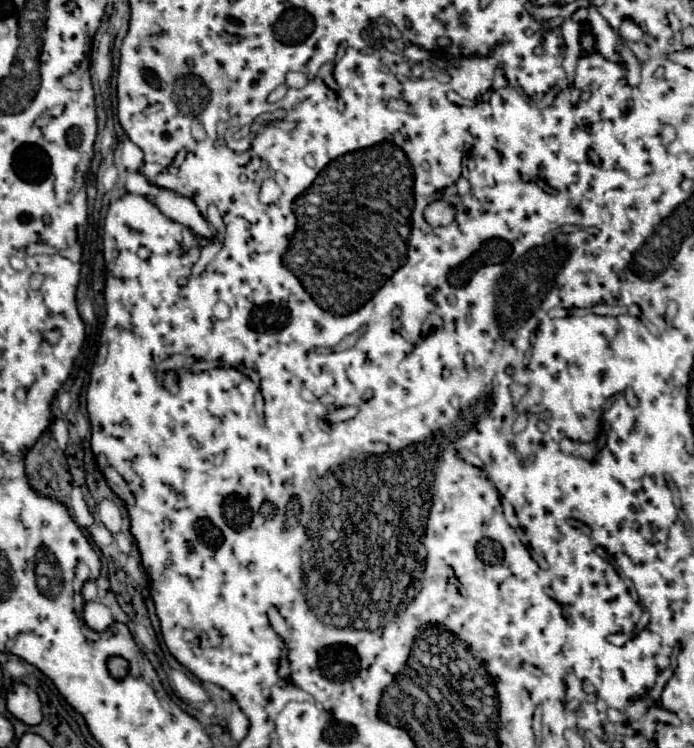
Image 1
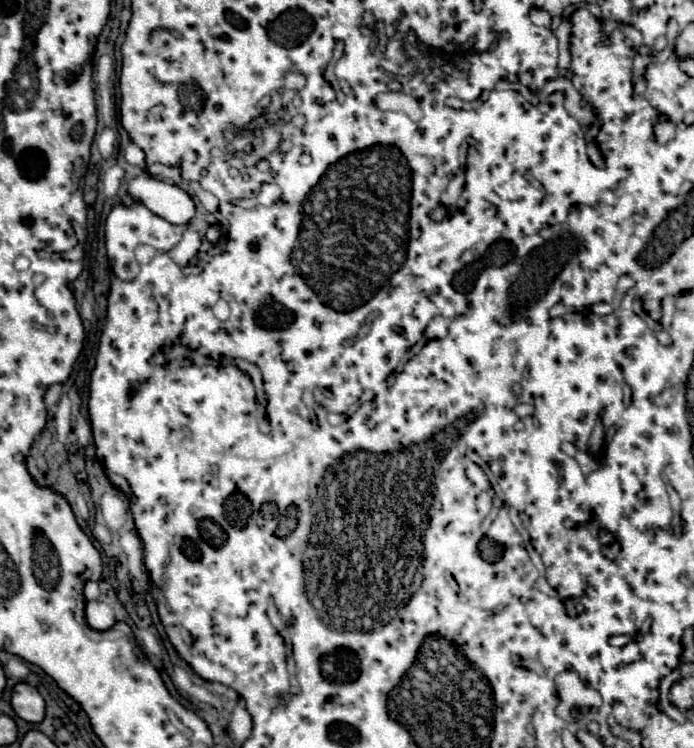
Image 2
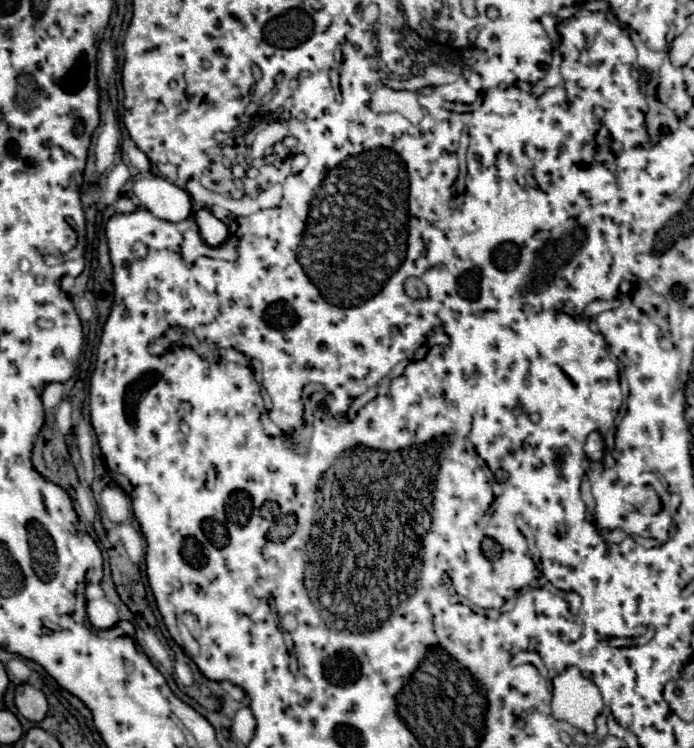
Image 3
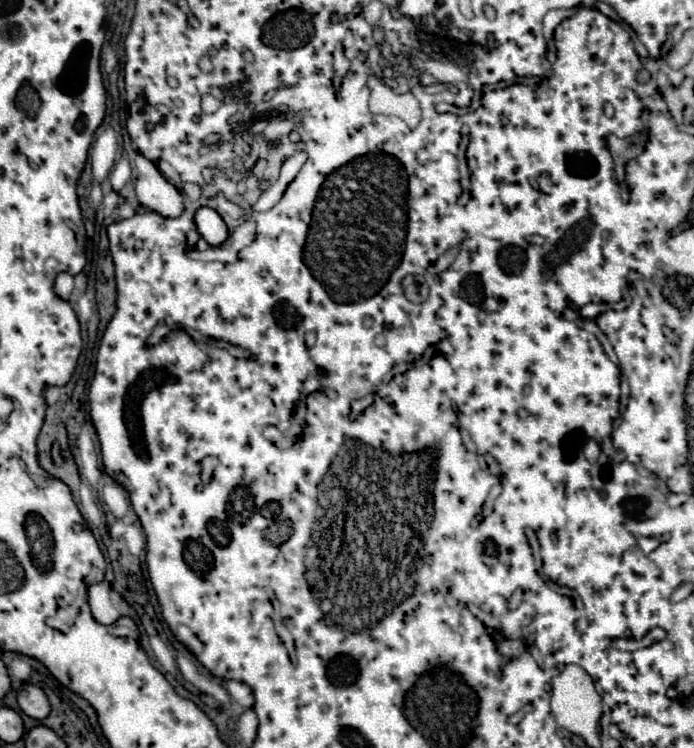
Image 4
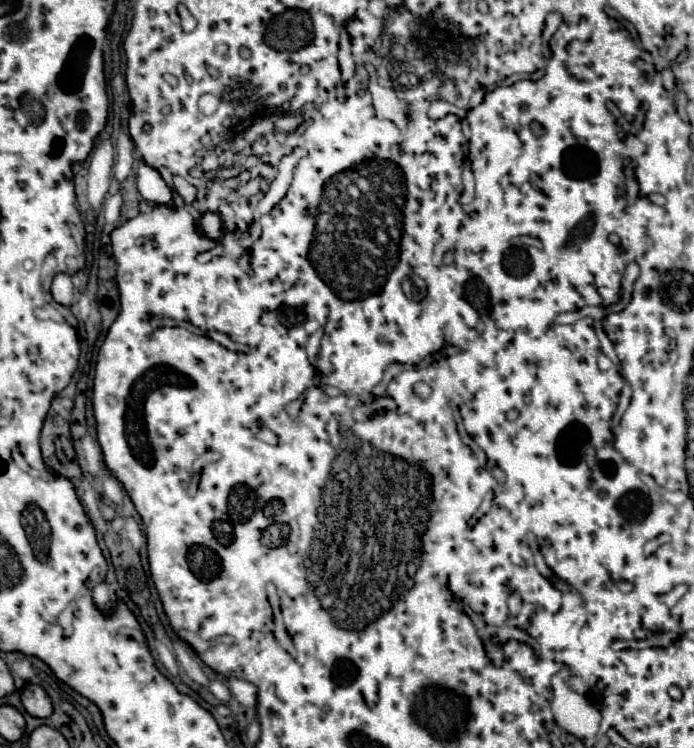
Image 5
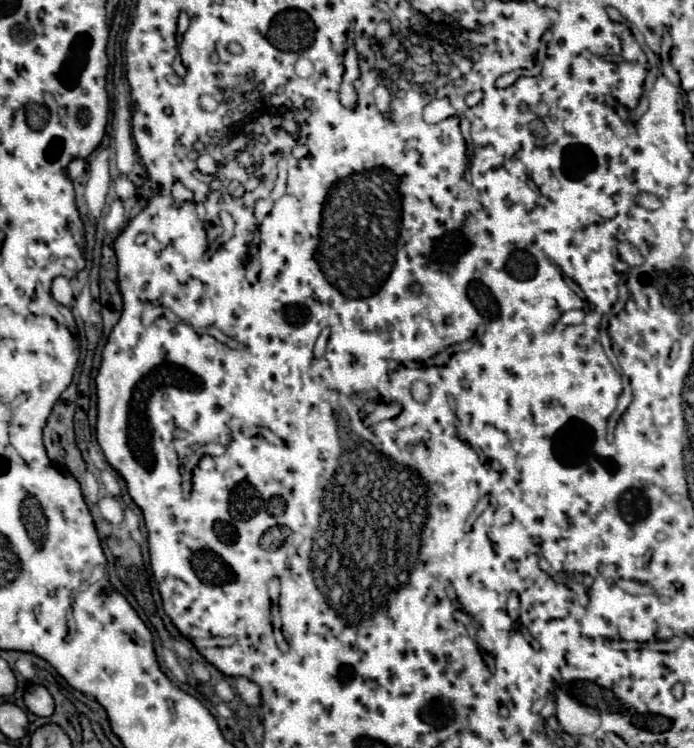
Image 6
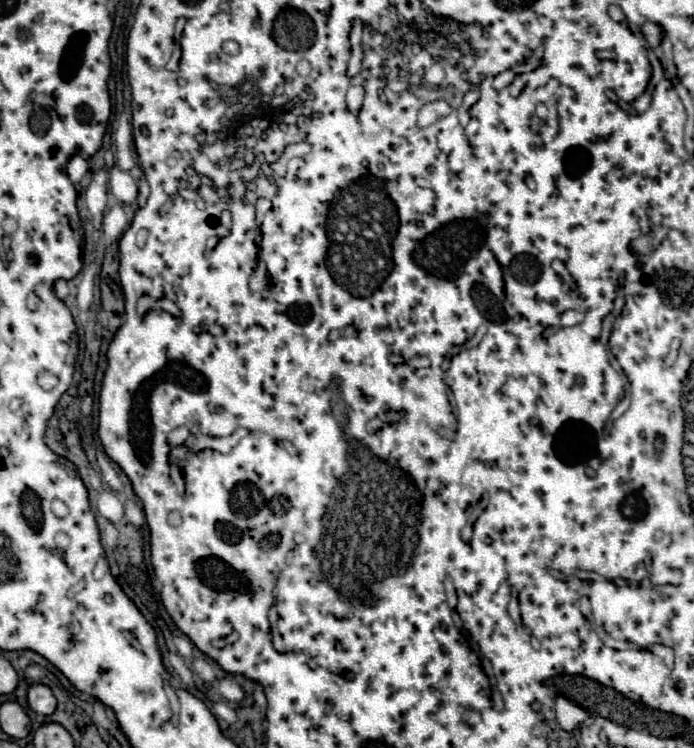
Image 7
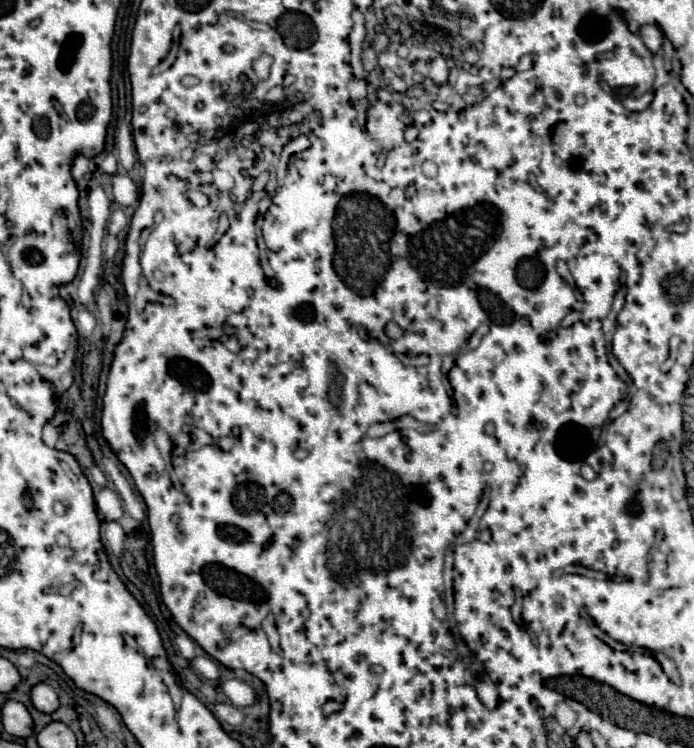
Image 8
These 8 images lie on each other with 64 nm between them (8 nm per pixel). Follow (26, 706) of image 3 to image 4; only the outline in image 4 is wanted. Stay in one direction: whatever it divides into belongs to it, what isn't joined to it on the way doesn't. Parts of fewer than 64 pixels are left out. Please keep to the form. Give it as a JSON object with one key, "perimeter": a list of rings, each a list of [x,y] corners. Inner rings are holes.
{"perimeter":[[[24,684],[18,690],[18,704],[24,714],[28,714],[30,718],[36,718],[36,720],[44,720],[50,714],[50,702],[48,702],[44,690],[34,684]]]}

